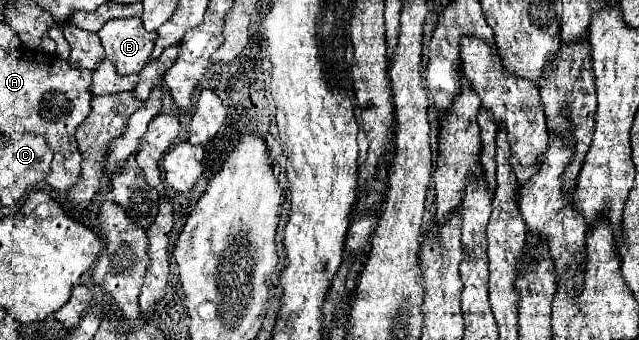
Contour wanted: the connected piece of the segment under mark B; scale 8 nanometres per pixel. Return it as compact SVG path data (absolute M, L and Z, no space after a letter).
M114 18L106 26L100 28L98 36L106 50L106 58L112 60L112 64L116 66L116 72L120 76L138 74L144 68L144 64L150 60L154 40L156 40L156 32L146 32L140 18Z

